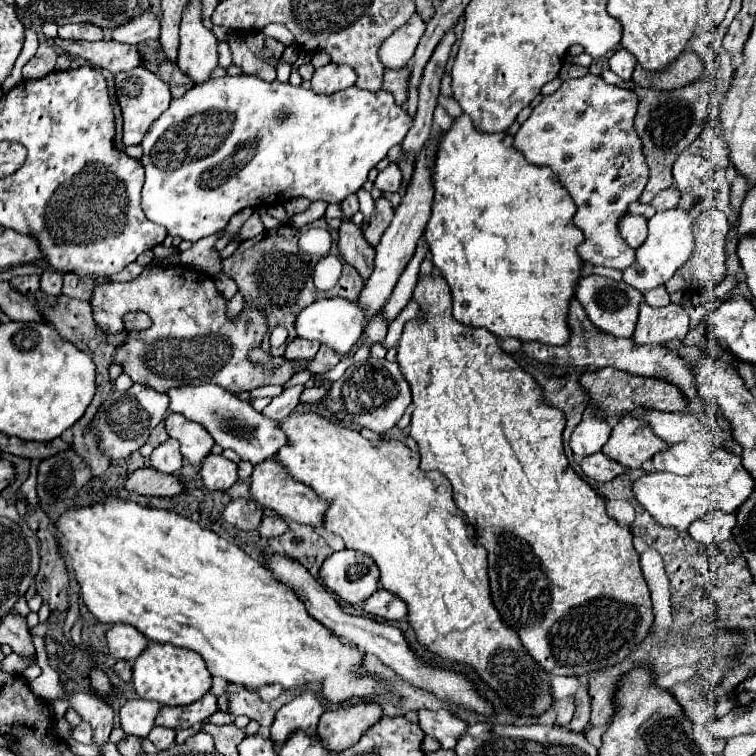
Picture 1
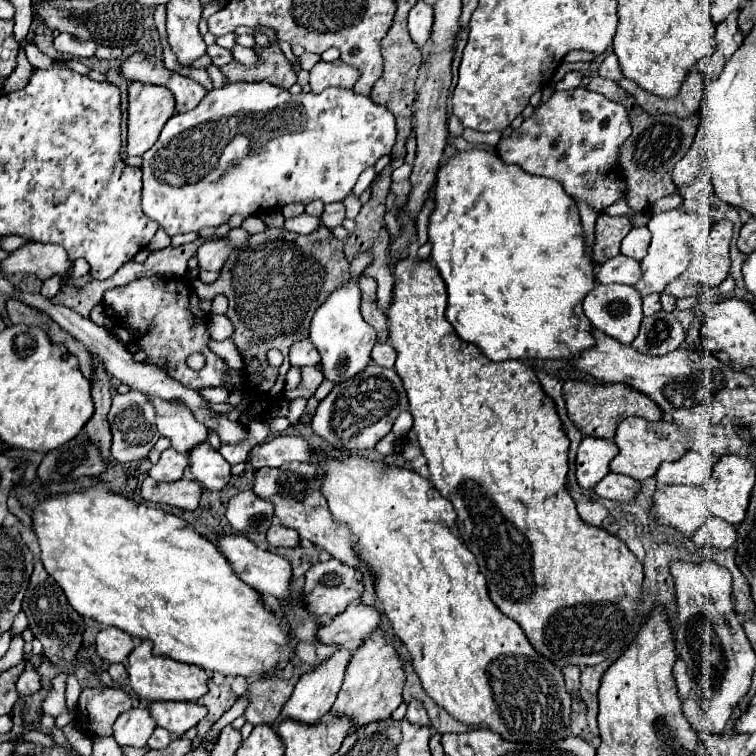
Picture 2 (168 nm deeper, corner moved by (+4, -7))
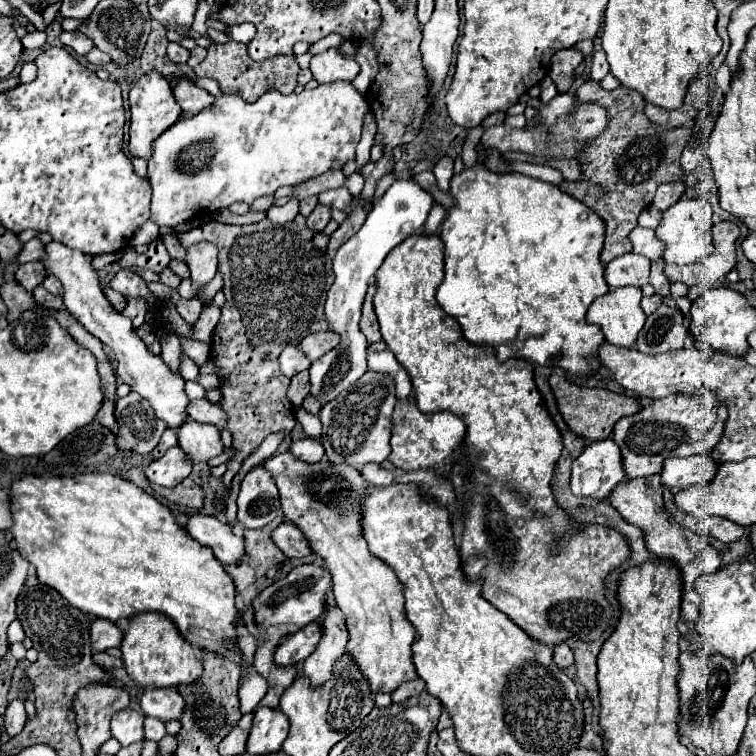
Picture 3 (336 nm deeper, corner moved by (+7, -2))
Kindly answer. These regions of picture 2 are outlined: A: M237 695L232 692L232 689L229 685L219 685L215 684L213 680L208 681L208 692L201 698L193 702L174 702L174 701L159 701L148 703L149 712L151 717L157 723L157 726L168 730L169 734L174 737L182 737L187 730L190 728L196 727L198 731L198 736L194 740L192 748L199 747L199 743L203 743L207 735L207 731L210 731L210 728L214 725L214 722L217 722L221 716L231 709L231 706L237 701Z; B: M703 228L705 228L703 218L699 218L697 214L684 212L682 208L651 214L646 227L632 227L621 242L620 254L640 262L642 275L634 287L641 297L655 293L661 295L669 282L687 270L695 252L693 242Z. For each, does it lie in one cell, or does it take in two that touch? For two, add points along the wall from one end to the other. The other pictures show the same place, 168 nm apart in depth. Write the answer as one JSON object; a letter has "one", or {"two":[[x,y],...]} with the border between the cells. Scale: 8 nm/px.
{"A":{"two":[[196,700],[199,704],[205,706],[207,711],[195,726]]},"B":{"two":[[646,226],[651,236],[646,254],[640,261]]}}

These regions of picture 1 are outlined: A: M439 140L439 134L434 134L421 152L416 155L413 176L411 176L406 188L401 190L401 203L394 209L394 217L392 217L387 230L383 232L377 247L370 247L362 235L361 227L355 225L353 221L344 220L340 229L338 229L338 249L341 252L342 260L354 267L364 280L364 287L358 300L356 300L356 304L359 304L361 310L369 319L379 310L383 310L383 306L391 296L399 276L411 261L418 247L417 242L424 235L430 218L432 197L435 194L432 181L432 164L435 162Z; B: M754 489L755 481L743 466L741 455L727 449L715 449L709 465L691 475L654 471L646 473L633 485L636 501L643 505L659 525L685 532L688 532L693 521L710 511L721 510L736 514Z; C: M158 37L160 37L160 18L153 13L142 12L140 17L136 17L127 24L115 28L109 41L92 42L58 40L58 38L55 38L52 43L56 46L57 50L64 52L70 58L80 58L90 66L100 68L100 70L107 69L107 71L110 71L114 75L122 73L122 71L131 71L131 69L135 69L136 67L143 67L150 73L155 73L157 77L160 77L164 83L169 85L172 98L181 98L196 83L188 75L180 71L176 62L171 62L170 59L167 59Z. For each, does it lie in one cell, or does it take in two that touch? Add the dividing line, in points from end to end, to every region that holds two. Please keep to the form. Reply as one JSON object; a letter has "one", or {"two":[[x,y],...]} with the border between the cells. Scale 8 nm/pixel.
{"A":{"two":[[374,248],[373,268],[371,274],[364,280]]},"B":"one","C":{"two":[[111,40],[129,44],[148,39],[157,40]]}}

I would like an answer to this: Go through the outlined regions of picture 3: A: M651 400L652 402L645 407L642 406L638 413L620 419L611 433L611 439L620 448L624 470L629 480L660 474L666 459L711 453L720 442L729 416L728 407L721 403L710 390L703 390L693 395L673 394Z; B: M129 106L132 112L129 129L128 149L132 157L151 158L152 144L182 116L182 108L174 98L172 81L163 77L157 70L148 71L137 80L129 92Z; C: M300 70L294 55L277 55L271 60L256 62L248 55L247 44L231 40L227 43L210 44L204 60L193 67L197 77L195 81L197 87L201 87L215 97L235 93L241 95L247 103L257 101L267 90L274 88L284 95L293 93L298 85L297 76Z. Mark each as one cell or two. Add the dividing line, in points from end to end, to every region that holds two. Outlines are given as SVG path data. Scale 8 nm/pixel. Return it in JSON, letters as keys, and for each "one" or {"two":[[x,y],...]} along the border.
{"A":"one","B":"one","C":{"two":[[197,78],[199,76],[213,78],[222,93]]}}

